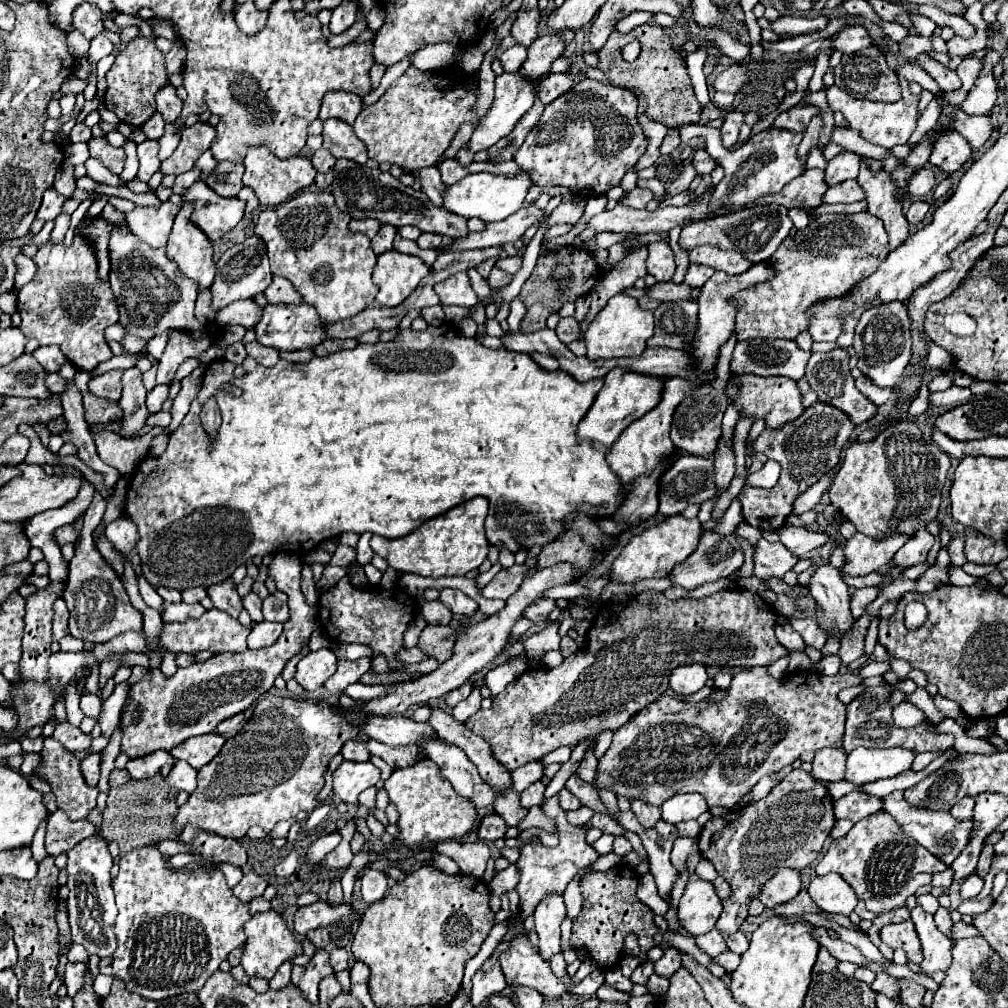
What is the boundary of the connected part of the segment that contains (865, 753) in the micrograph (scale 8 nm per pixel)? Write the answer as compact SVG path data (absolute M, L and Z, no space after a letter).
M857 747L851 753L847 753L845 779L855 785L861 785L883 777L895 777L905 769L909 769L913 759L915 753L903 747L891 747L891 749Z

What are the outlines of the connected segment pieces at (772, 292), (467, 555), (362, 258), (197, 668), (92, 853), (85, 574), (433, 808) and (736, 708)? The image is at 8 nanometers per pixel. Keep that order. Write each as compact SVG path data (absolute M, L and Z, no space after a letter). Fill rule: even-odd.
M869 211L853 213L853 215L823 215L823 217L811 217L809 225L799 231L799 235L789 235L783 241L783 247L771 255L771 263L779 267L779 275L775 279L769 279L767 283L759 283L753 289L739 293L739 303L743 303L743 311L739 311L737 319L737 341L745 339L795 339L801 331L807 329L807 309L815 305L821 299L827 297L841 297L845 295L859 279L871 275L875 267L887 257L889 253L889 235L885 231L885 225L881 219L873 217Z
M473 497L459 507L449 509L445 515L425 521L417 531L405 535L403 539L383 539L373 537L371 547L381 555L389 567L395 571L409 571L423 577L455 577L477 569L487 557L487 537L483 521L489 511L489 501L485 497Z
M303 191L279 207L265 209L255 225L255 233L267 245L271 273L289 279L305 303L317 309L323 323L337 323L357 315L367 309L377 295L377 287L371 281L377 255L369 239L351 233L347 225L347 215L339 215L329 191ZM313 235L321 237L313 241Z
M279 553L267 565L269 577L275 581L277 589L283 591L289 601L289 621L283 625L283 633L279 641L271 647L263 647L257 651L245 653L219 653L211 659L199 663L191 663L189 667L177 669L175 675L165 677L161 669L149 671L141 681L131 685L129 689L129 705L121 713L121 753L129 755L129 759L137 759L159 749L171 751L181 745L189 737L213 733L215 727L245 709L249 709L261 695L265 695L275 677L283 671L287 659L297 655L301 647L309 641L311 633L319 627L317 609L309 607L299 589L301 581L301 559L293 553Z
M89 837L77 843L69 853L67 861L67 873L69 873L69 899L67 899L67 913L71 923L71 935L73 943L83 945L89 955L97 957L113 957L117 949L117 937L115 937L115 919L117 919L117 907L113 899L113 887L109 869L113 865L113 857L109 855L107 841L99 837Z
M95 491L95 497L91 505L87 507L83 515L83 531L81 531L81 543L75 551L75 557L69 565L69 581L63 591L63 599L69 607L69 633L75 639L81 641L91 641L91 643L107 643L109 639L125 633L125 631L141 631L143 629L143 615L137 611L131 603L129 597L121 585L121 579L117 573L107 567L97 553L93 545L93 529L101 523L103 513L105 513L107 501L99 491Z
M421 759L405 769L395 769L391 773L391 777L385 781L385 789L389 793L389 801L395 805L395 809L399 811L399 821L397 821L397 829L399 833L395 835L395 841L399 841L403 847L409 849L417 849L423 843L441 843L441 841L453 841L453 839L461 839L463 835L467 835L471 829L477 827L479 823L479 813L475 809L475 805L461 797L451 783L447 783L447 779L443 779L443 775L439 775L439 767L435 767L435 762L430 759Z
M751 667L733 675L729 689L715 687L705 701L683 701L683 709L679 709L679 699L667 695L659 697L655 703L649 703L615 731L611 747L597 761L597 777L593 787L597 791L611 789L615 795L625 795L631 801L643 799L655 807L661 807L677 793L699 793L705 797L709 807L733 809L761 777L791 765L795 759L799 759L801 753L841 745L847 705L839 701L837 694L846 687L858 686L861 683L860 676L837 673L829 677L817 671L803 671L799 673L797 685L785 685L791 679L795 679L795 673L787 673L775 679L771 677L769 667ZM697 729L705 737L685 737L685 733L689 735Z

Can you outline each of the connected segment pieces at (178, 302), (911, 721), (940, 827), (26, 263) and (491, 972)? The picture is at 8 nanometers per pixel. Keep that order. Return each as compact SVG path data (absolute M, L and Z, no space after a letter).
M105 205L103 217L111 223L121 225L121 229L115 229L111 233L111 291L119 307L119 323L131 333L145 341L153 339L155 335L163 333L165 329L199 329L203 323L197 321L193 315L197 289L199 285L181 273L181 269L165 255L165 249L153 249L147 243L141 243L139 237L135 237L127 225L125 225L125 213L117 211L113 205Z
M903 701L893 709L893 719L900 728L912 728L924 721L922 711L919 711L911 701Z
M897 791L887 795L885 811L899 823L905 837L913 837L919 845L923 845L929 853L939 857L945 865L949 865L955 859L955 855L959 855L959 851L963 851L963 847L969 843L969 835L971 835L971 827L973 827L971 819L959 821L959 819L953 819L951 813L947 813L947 811L929 811L923 807L913 807Z
M19 253L15 257L15 265L17 265L17 273L15 273L15 289L21 289L25 283L29 283L35 273L37 273L37 265L33 261L33 257L27 257L23 253Z
M507 943L497 945L495 953L483 963L483 967L473 975L473 993L471 993L471 1005L479 1007L487 997L495 995L497 991L503 991L507 987L507 981L503 977L503 971L497 963L501 951L507 949Z

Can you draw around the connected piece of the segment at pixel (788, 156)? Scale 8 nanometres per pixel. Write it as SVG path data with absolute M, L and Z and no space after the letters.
M685 125L679 133L683 143L693 137L703 137L706 140L706 151L719 161L719 165L724 169L723 181L713 187L709 201L709 209L715 213L719 209L743 209L765 195L777 195L791 179L799 177L805 171L803 167L799 167L797 159L797 145L801 143L803 135L793 135L785 129L765 129L763 133L753 135L745 145L734 151L721 146L721 132L718 127Z

